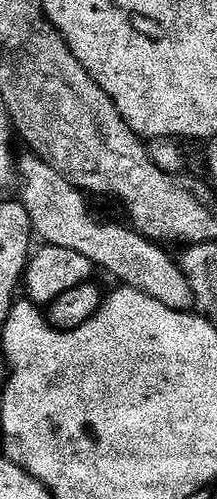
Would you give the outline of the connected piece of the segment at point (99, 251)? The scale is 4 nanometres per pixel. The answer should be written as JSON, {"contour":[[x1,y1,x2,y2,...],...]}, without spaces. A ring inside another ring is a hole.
{"contour":[[30,152,17,158,17,187,19,186,18,197,21,199,25,212,29,212,29,220,34,235,46,245,72,249,81,256,88,257,89,261,96,266,96,269,105,270,117,278,124,287,130,290,145,292,153,296,153,300,161,300,165,308,174,310,190,311,195,306,193,288,189,288,189,280,183,275,183,269,179,267,174,257,170,258,162,249,162,245,156,244,149,238,141,236,134,230,134,227,121,224,103,224,91,215,87,207,88,199,84,191,79,190,65,176,61,176,48,162]]}

